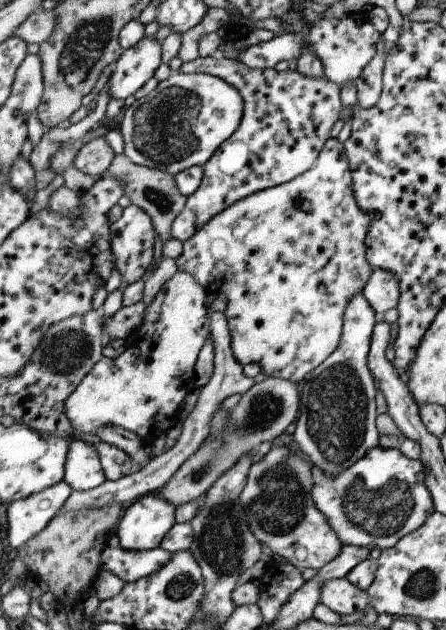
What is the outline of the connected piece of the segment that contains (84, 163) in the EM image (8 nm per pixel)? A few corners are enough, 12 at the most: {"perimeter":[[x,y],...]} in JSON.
{"perimeter":[[104,137],[77,153],[74,167],[101,178],[117,157]]}

